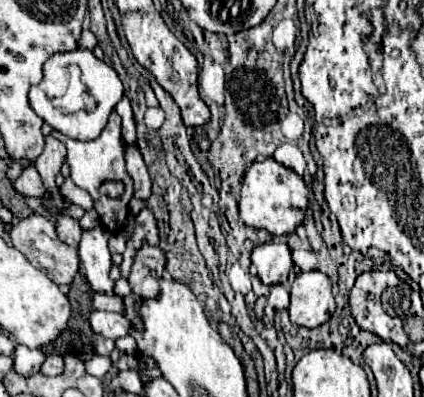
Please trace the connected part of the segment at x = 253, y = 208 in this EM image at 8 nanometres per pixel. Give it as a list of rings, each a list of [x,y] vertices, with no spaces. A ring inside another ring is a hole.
[[[272,157],[264,161],[256,161],[248,167],[242,179],[242,189],[240,189],[240,221],[244,225],[250,225],[254,229],[266,229],[272,235],[288,235],[304,221],[308,207],[308,187],[302,181],[302,177],[274,161]]]

